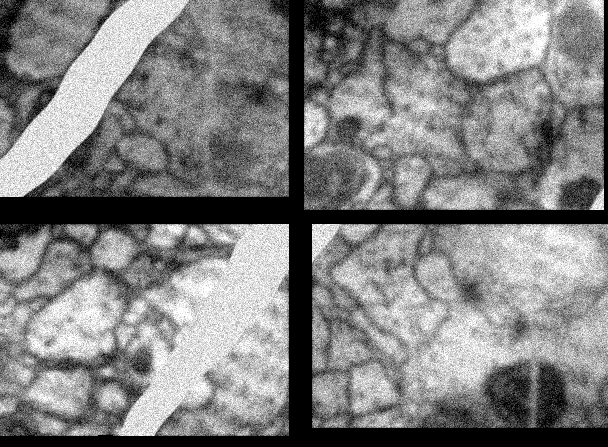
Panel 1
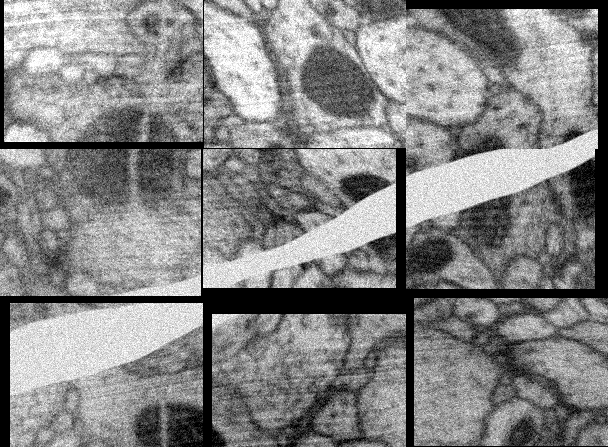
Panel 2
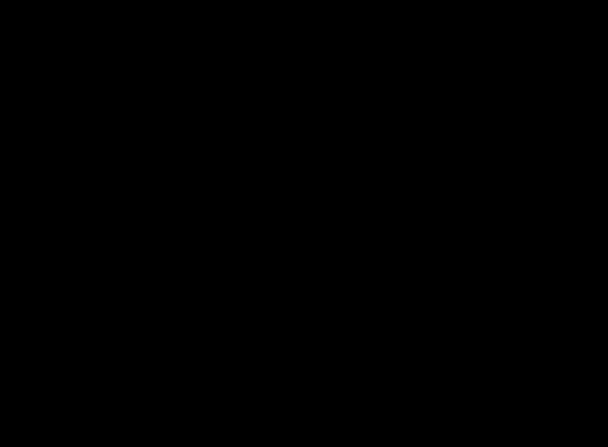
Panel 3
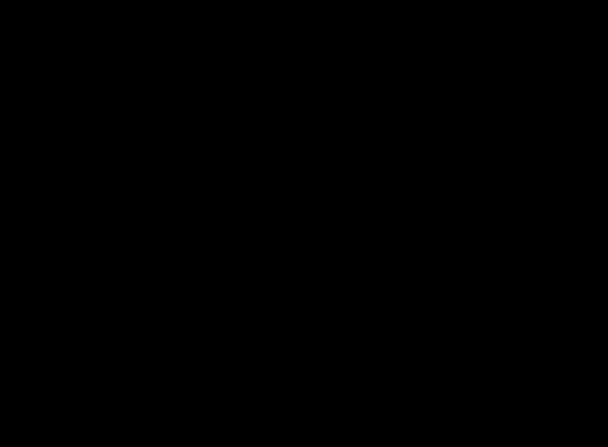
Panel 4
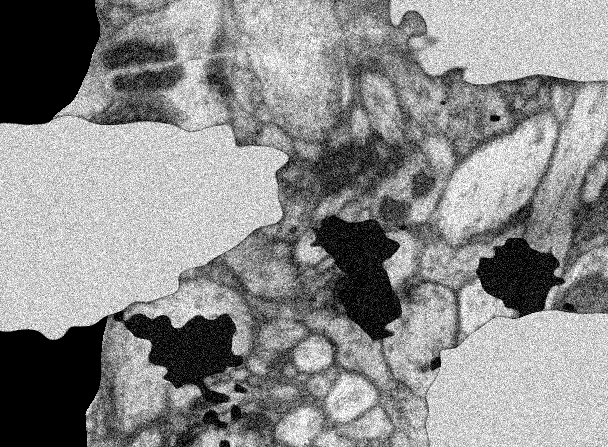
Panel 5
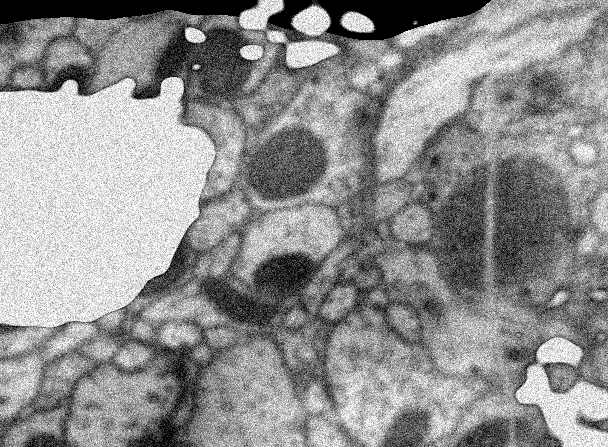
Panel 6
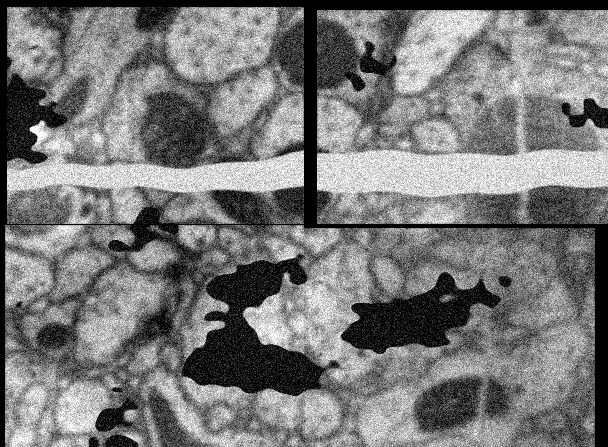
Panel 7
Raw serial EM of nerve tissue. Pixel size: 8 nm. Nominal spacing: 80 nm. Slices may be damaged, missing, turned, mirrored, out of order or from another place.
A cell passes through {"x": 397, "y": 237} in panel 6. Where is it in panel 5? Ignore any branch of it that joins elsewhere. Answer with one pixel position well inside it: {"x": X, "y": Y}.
{"x": 381, "y": 106}

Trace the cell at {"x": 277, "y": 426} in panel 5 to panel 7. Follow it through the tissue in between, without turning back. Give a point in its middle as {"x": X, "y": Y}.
{"x": 148, "y": 255}

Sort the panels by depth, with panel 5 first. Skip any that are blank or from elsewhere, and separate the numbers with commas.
5, 1, 2, 7, 6

